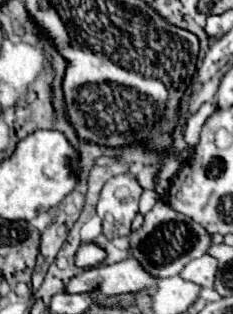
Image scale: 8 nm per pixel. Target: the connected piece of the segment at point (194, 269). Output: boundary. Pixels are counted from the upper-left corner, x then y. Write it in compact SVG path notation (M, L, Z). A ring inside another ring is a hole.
M201 256L201 258L195 258L191 260L183 272L181 272L181 278L193 282L193 284L199 284L203 288L213 288L213 280L215 280L215 272L217 272L217 260L213 256Z

